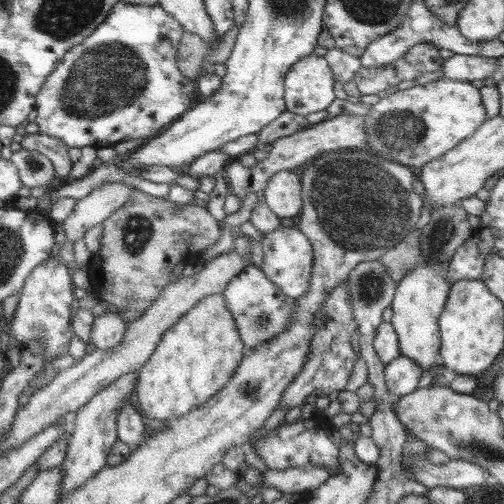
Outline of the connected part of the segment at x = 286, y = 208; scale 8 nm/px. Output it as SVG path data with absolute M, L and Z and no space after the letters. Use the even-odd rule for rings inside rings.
M297 171L276 172L268 179L261 193L262 200L276 215L282 218L294 218L302 208L302 185Z

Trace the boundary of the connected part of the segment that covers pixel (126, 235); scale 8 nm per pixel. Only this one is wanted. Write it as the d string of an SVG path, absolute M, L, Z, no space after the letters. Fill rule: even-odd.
M132 189L126 203L102 223L102 245L93 253L92 261L87 266L92 288L100 300L118 306L124 322L132 322L140 318L146 308L150 308L164 286L182 278L184 266L193 268L202 265L201 258L198 261L182 258L178 248L180 234L208 234L214 246L220 240L221 228L203 203L175 206L166 198Z

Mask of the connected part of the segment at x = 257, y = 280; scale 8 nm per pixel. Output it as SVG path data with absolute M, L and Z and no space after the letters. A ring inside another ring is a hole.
M254 265L244 267L244 270L232 277L226 289L221 292L226 308L232 314L232 320L236 324L236 330L240 334L240 340L244 342L243 356L248 356L248 351L258 348L278 336L280 332L286 330L290 324L296 299L286 296L279 288L270 281L260 267Z

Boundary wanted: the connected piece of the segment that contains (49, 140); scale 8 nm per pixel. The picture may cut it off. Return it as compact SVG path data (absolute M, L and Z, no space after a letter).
M26 134L20 142L22 147L42 153L52 161L57 183L64 182L71 173L73 162L68 156L68 146L58 138L42 134Z

